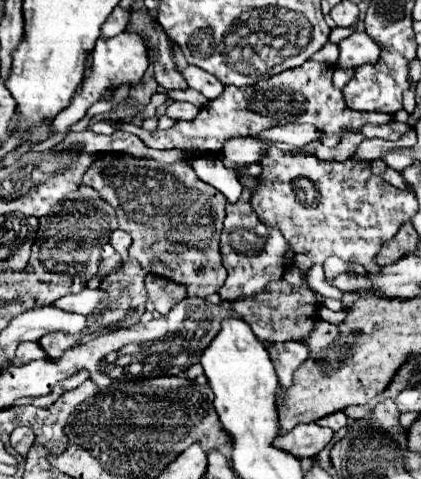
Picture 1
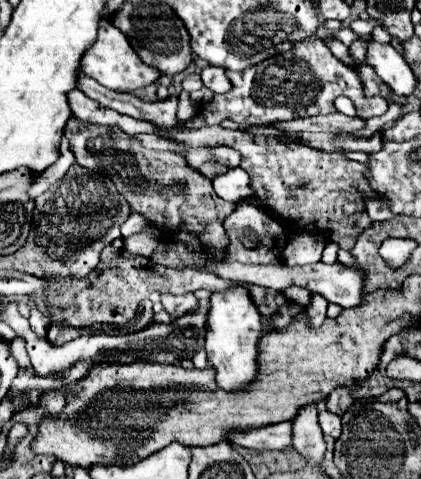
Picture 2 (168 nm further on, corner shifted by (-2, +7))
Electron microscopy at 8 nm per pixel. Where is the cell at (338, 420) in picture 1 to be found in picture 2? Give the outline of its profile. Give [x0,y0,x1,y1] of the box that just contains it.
[320,408,342,440]

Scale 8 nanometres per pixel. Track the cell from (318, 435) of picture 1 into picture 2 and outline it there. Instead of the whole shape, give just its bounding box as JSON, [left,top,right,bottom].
[228,422,292,450]

